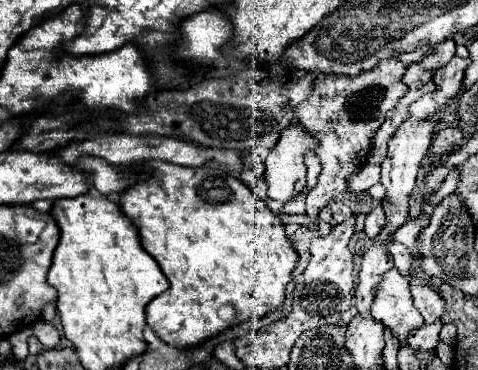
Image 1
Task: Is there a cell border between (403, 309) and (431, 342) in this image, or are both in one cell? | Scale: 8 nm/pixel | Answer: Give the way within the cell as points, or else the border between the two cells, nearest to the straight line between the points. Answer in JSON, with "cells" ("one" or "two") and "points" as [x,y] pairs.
{"cells":"two","points":[[408,345],[408,336],[411,335],[412,332],[418,330],[418,328],[421,328],[425,323]]}

